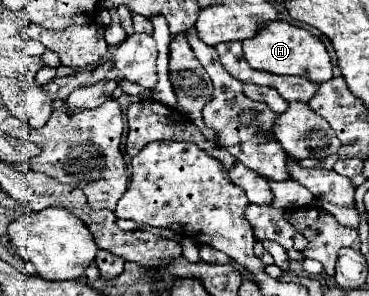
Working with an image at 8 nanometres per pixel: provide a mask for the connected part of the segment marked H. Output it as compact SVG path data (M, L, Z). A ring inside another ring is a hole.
M270 21L264 29L260 29L252 39L246 39L242 45L248 65L258 71L274 75L300 75L314 83L324 83L334 73L330 55L320 37L286 21Z

